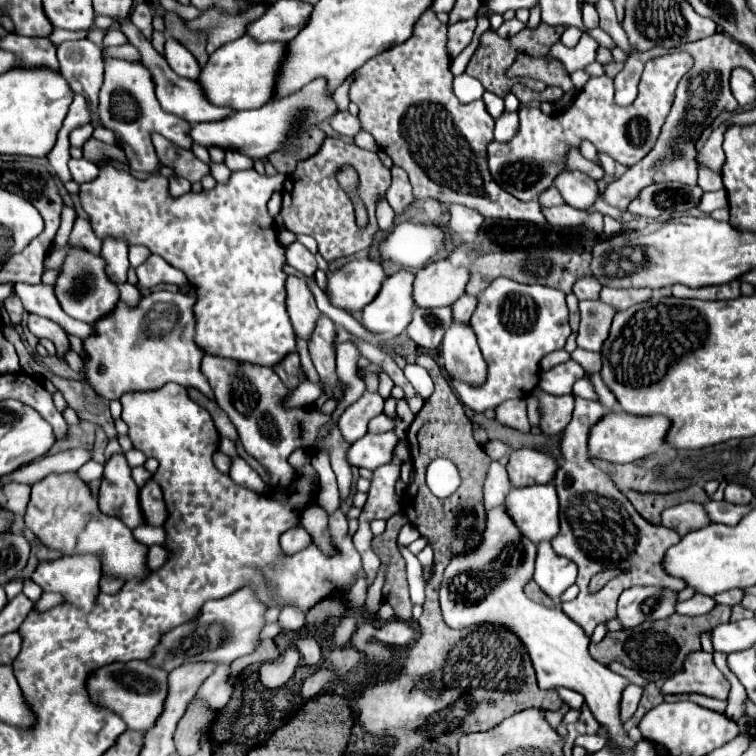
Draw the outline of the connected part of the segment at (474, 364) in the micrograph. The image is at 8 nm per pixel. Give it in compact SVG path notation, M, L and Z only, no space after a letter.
M452 320L452 326L442 338L442 358L450 376L474 386L484 382L486 362L470 324Z

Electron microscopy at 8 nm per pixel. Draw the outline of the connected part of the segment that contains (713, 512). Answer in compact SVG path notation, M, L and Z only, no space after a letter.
M708 500L704 508L708 510L708 516L712 518L712 522L722 522L730 526L736 526L752 510L752 506L736 506L736 504L728 504L726 500L722 502Z

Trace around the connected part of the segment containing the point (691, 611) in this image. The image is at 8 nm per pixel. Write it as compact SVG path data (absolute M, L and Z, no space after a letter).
M694 594L690 600L680 602L676 606L678 614L686 614L686 616L700 616L700 614L708 614L714 608L714 600L712 598L704 598L704 594Z

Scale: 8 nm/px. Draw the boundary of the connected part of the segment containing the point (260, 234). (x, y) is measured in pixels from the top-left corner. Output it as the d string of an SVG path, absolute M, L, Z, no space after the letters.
M104 166L96 180L80 186L80 204L88 212L90 224L98 238L114 236L126 238L128 244L138 242L148 246L152 254L162 256L168 264L188 274L198 294L198 302L194 306L198 320L196 344L204 348L206 354L220 354L240 362L274 366L288 352L296 350L296 334L286 312L286 274L282 272L286 248L278 242L274 220L266 210L272 192L282 188L284 178L284 174L264 176L256 170L244 170L234 172L228 184L216 184L210 192L188 192L180 198L172 198L164 176L138 180L126 172L114 170L112 166Z

